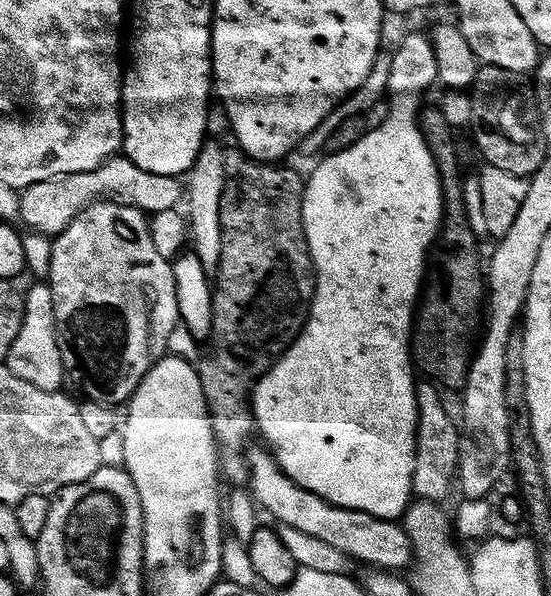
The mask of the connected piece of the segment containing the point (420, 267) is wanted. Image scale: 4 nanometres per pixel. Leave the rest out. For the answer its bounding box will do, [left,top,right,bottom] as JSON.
[251,32,441,520]

